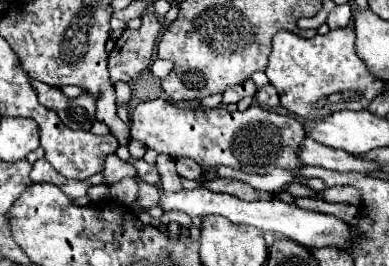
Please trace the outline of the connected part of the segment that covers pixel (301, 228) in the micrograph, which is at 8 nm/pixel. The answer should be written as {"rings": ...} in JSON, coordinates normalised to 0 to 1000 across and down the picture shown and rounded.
{"rings":[[[527,699],[501,707],[501,714],[465,707],[455,722],[434,722],[434,714],[409,707],[409,774],[419,782],[419,797],[465,789],[491,820],[578,812],[599,842],[656,850],[656,857],[676,868],[681,910],[689,891],[704,906],[748,895],[748,902],[758,902],[789,932],[830,932],[830,925],[887,932],[897,910],[897,857],[871,820],[846,812],[846,805],[825,805],[825,797],[805,797],[805,789],[784,789],[784,782],[769,782],[758,767],[733,767],[717,744],[702,744],[692,759],[625,759],[625,752],[609,752],[604,737],[589,737],[589,729],[542,722]]]}

